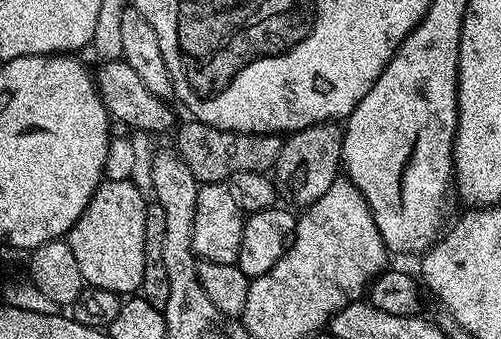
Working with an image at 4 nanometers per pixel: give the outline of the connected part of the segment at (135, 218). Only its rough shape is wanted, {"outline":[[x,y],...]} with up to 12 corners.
{"outline":[[104,181],[68,230],[85,284],[139,292],[146,209]]}

